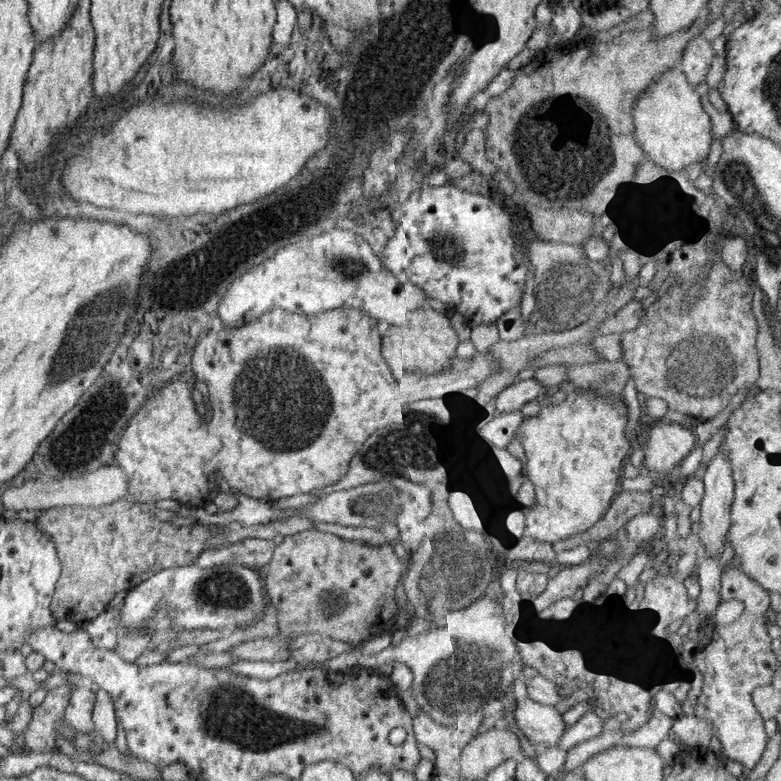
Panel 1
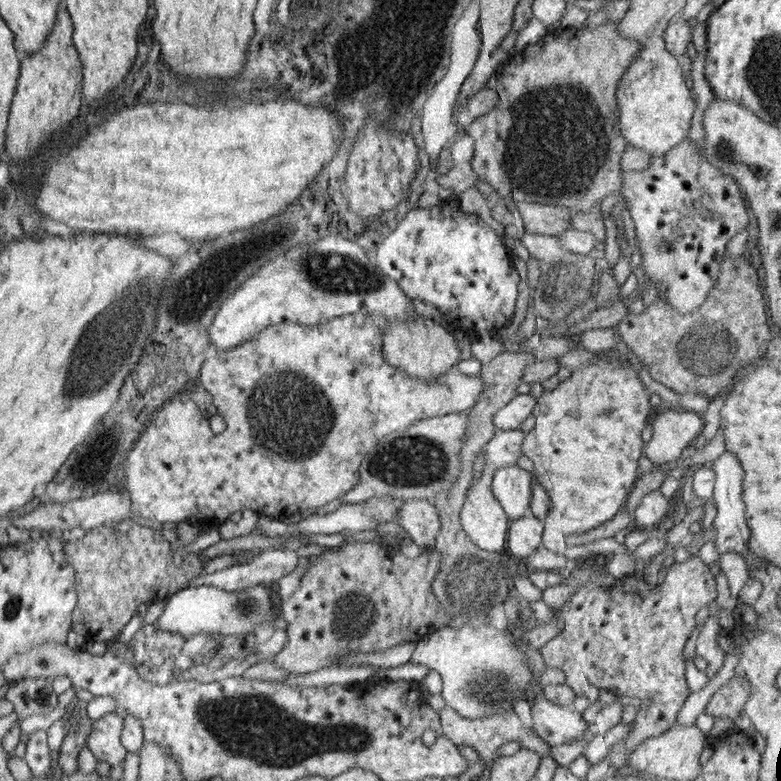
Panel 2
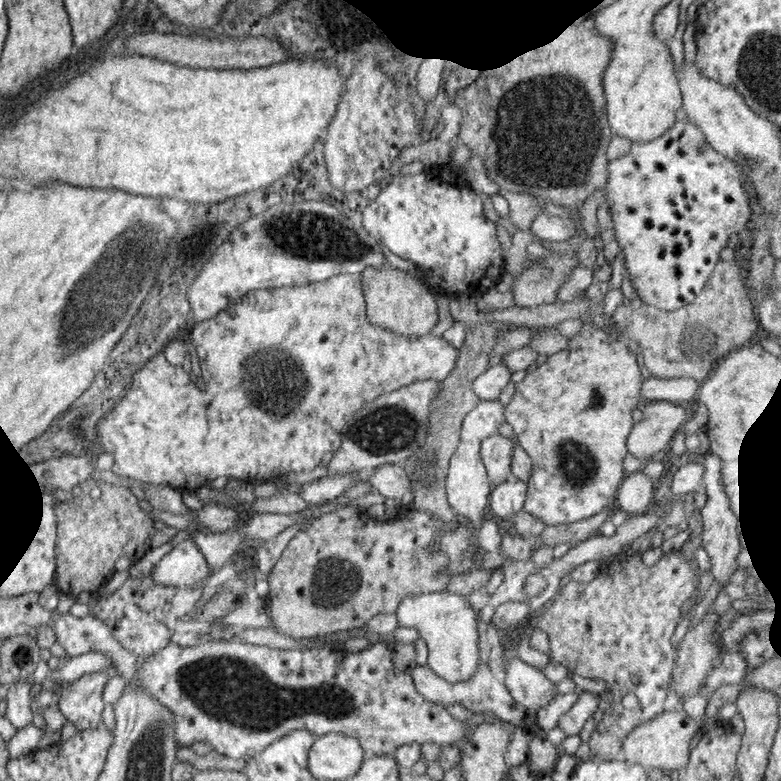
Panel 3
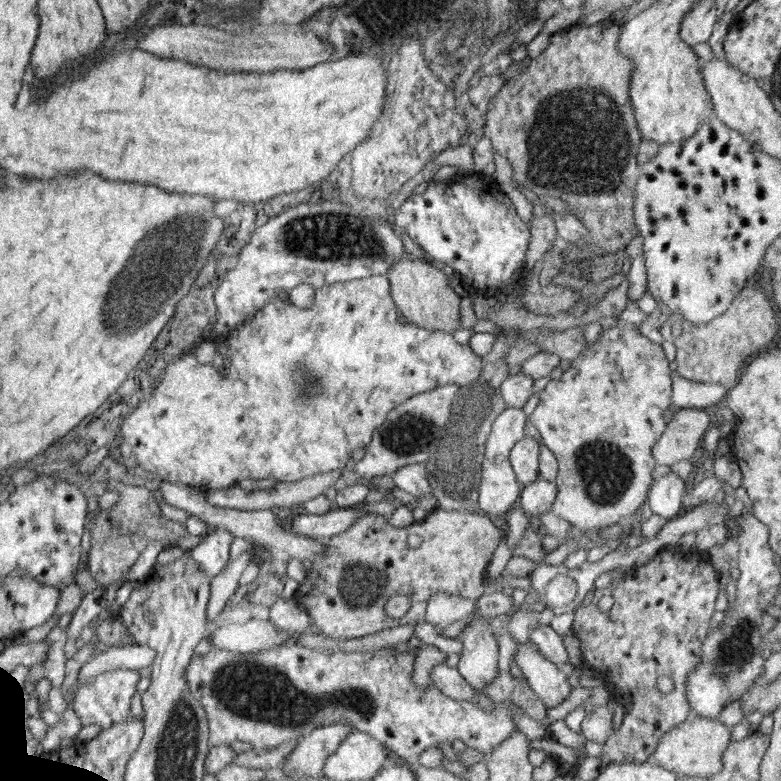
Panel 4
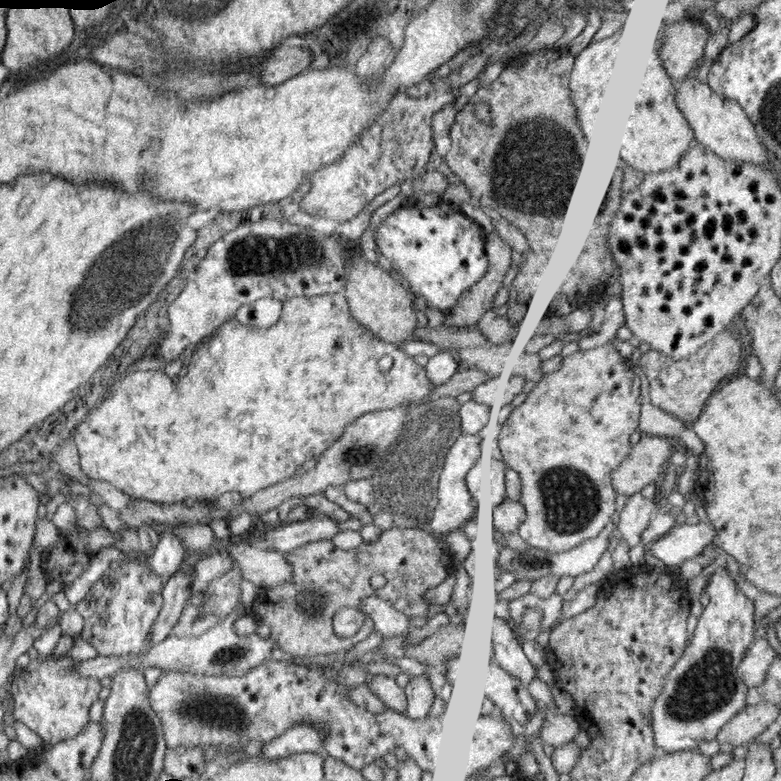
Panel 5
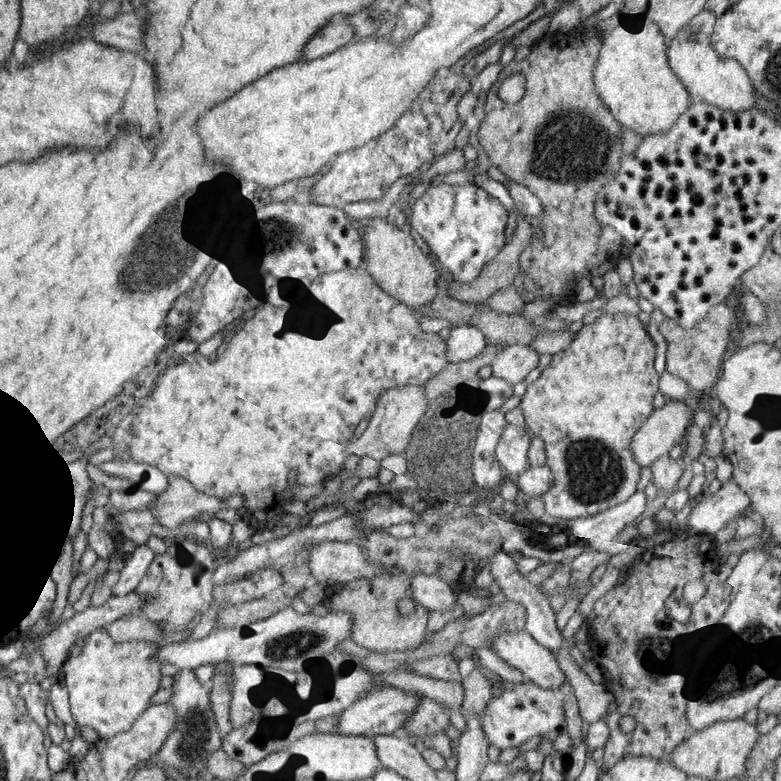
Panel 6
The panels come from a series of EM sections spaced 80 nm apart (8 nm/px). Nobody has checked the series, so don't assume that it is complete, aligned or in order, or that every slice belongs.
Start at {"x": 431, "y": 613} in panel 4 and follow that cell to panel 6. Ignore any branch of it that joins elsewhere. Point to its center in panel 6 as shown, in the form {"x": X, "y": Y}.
{"x": 432, "y": 591}

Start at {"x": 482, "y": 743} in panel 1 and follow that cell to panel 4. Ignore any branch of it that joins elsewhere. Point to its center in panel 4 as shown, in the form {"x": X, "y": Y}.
{"x": 510, "y": 772}

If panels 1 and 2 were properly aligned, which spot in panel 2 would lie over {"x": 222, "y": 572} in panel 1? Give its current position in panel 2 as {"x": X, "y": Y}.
{"x": 243, "y": 588}

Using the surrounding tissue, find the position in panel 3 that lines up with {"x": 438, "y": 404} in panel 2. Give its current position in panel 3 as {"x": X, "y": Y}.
{"x": 425, "y": 371}

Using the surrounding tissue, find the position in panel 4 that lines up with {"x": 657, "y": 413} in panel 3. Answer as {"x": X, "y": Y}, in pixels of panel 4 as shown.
{"x": 688, "y": 420}

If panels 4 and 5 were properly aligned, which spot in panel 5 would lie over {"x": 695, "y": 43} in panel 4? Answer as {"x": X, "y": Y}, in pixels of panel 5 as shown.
{"x": 684, "y": 75}

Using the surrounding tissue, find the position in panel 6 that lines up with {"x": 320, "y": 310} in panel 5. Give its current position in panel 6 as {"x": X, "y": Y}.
{"x": 349, "y": 288}

